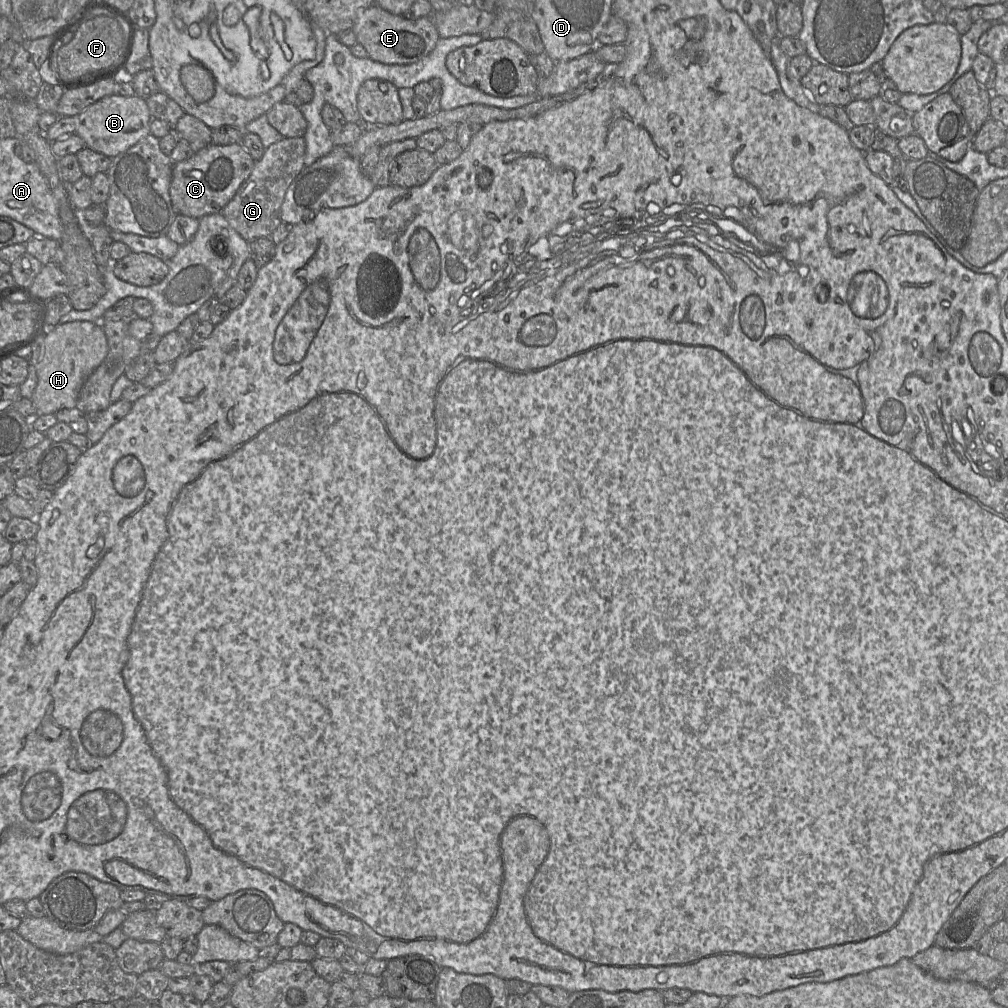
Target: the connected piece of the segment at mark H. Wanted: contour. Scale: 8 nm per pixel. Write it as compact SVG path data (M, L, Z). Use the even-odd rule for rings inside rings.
M78 320L48 327L36 366L37 385L31 397L37 414L55 414L61 409L76 407L83 384L107 353L108 342L100 322Z

